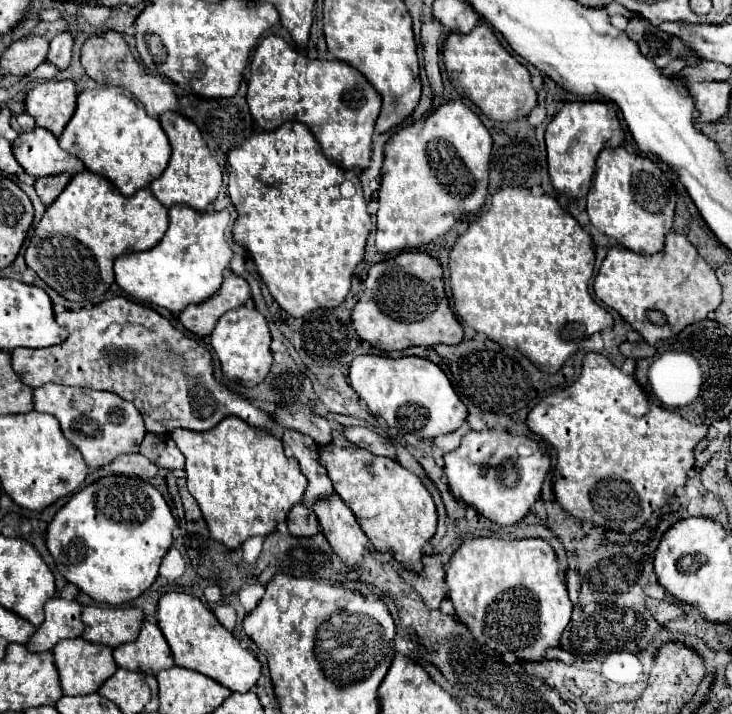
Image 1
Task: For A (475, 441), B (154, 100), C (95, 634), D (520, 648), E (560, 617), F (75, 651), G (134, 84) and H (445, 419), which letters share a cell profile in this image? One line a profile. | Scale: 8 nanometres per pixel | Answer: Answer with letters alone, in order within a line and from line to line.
A
B G
C
D E
F
H

